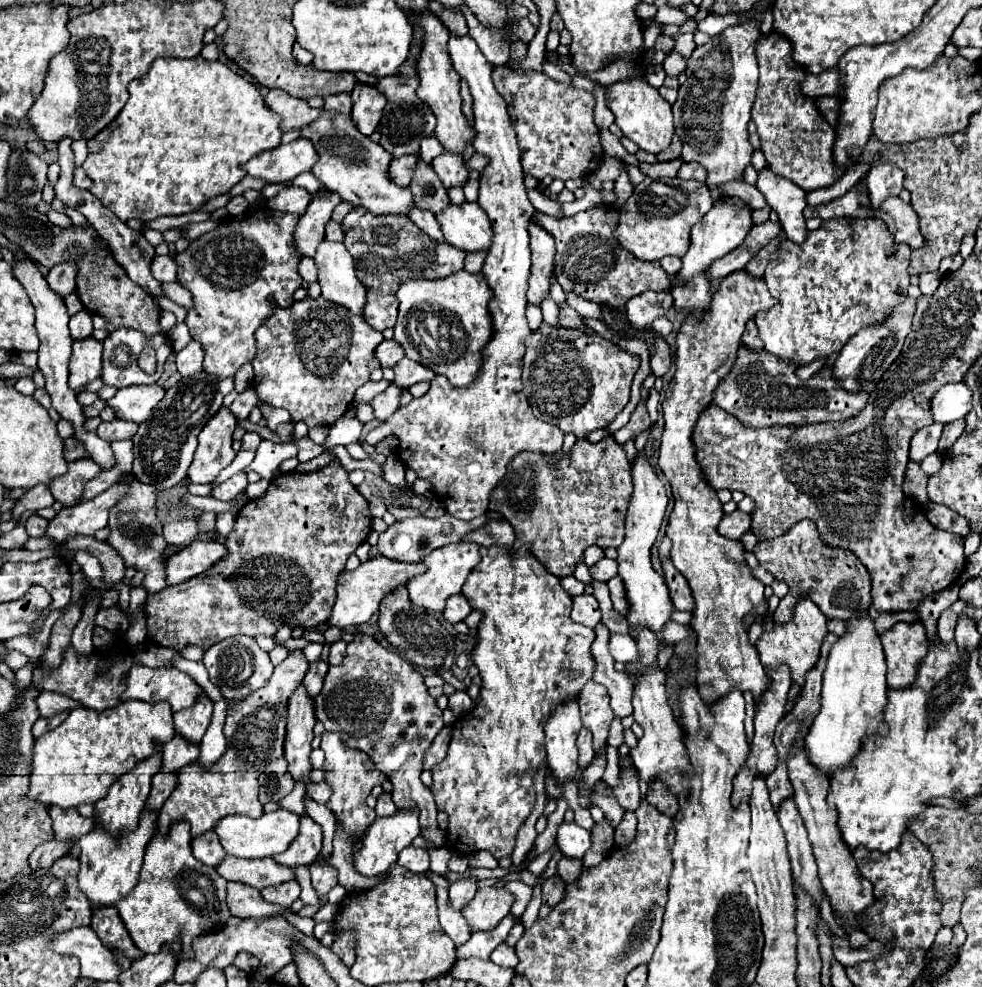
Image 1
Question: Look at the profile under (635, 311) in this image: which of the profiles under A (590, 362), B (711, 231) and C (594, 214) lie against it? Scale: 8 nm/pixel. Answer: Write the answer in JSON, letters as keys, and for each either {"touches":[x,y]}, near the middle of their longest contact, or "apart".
{"A":"apart","B":{"touches":[671,296]},"C":{"touches":[643,292]}}

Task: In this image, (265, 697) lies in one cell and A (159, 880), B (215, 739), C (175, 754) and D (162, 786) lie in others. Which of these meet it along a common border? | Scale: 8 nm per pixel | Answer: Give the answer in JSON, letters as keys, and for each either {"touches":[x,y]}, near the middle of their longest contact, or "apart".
{"A":{"touches":[176,821]},"B":{"touches":[225,742]},"C":{"touches":[187,764]},"D":{"touches":[171,792]}}

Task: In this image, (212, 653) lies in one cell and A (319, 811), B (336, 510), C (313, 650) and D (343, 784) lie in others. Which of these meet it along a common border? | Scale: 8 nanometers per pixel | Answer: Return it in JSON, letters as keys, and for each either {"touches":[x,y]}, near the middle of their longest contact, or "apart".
{"A":"apart","B":{"touches":[230,637]},"C":"apart","D":"apart"}

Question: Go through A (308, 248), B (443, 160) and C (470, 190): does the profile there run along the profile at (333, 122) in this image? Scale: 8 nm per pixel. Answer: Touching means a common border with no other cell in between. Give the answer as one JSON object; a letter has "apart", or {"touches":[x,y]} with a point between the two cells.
{"A":{"touches":[336,193]},"B":"apart","C":"apart"}

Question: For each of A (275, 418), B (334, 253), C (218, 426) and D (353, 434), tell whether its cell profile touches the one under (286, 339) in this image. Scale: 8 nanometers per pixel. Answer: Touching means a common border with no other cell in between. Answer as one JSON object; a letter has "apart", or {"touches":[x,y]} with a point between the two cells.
{"A":{"touches":[277,407]},"B":{"touches":[341,305]},"C":"apart","D":{"touches":[336,419]}}

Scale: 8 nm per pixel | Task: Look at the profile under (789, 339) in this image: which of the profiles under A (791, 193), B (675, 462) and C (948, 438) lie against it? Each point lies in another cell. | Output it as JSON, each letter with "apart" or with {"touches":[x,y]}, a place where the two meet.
{"A":{"touches":[797,242]},"B":{"touches":[770,294]},"C":"apart"}

